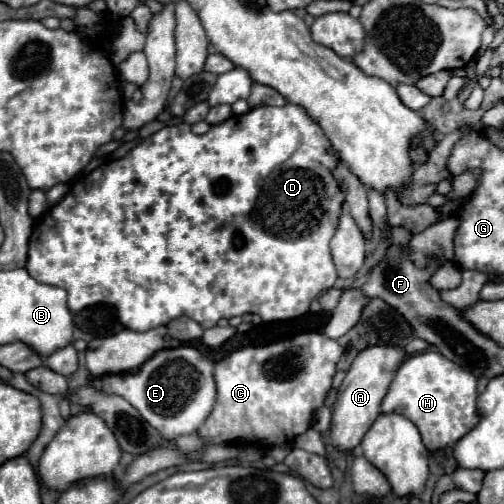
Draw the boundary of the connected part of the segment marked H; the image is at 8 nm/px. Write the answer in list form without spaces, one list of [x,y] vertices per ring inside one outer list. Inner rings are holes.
[[[425,351],[407,357],[401,367],[395,373],[395,379],[389,385],[389,391],[381,403],[381,413],[401,413],[407,419],[411,419],[423,437],[423,443],[429,451],[435,451],[445,445],[453,445],[459,441],[469,429],[477,423],[477,379],[471,377],[465,369],[459,369],[453,361],[447,361],[441,353],[437,351]]]

